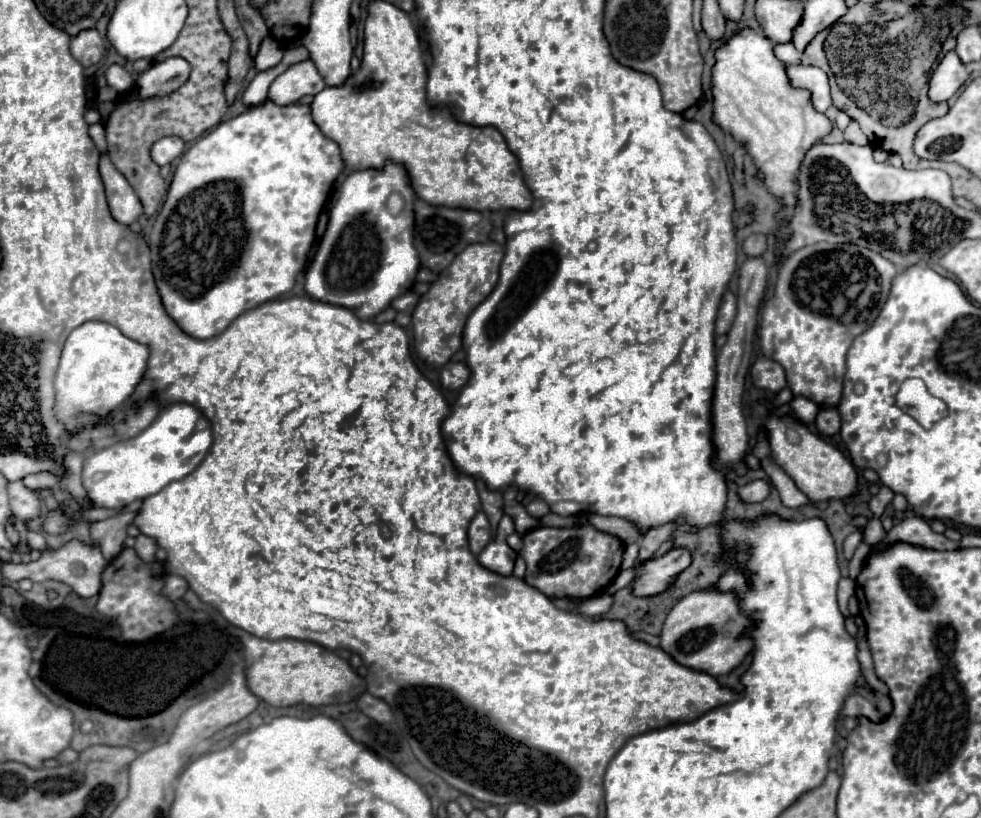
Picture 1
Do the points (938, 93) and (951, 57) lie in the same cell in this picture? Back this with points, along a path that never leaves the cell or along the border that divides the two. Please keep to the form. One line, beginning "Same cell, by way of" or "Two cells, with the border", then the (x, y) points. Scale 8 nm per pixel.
Same cell, by way of (948, 75)

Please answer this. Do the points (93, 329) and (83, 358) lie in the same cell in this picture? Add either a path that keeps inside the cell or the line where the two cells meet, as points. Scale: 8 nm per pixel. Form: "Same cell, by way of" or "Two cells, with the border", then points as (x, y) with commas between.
Same cell, by way of (92, 344)

